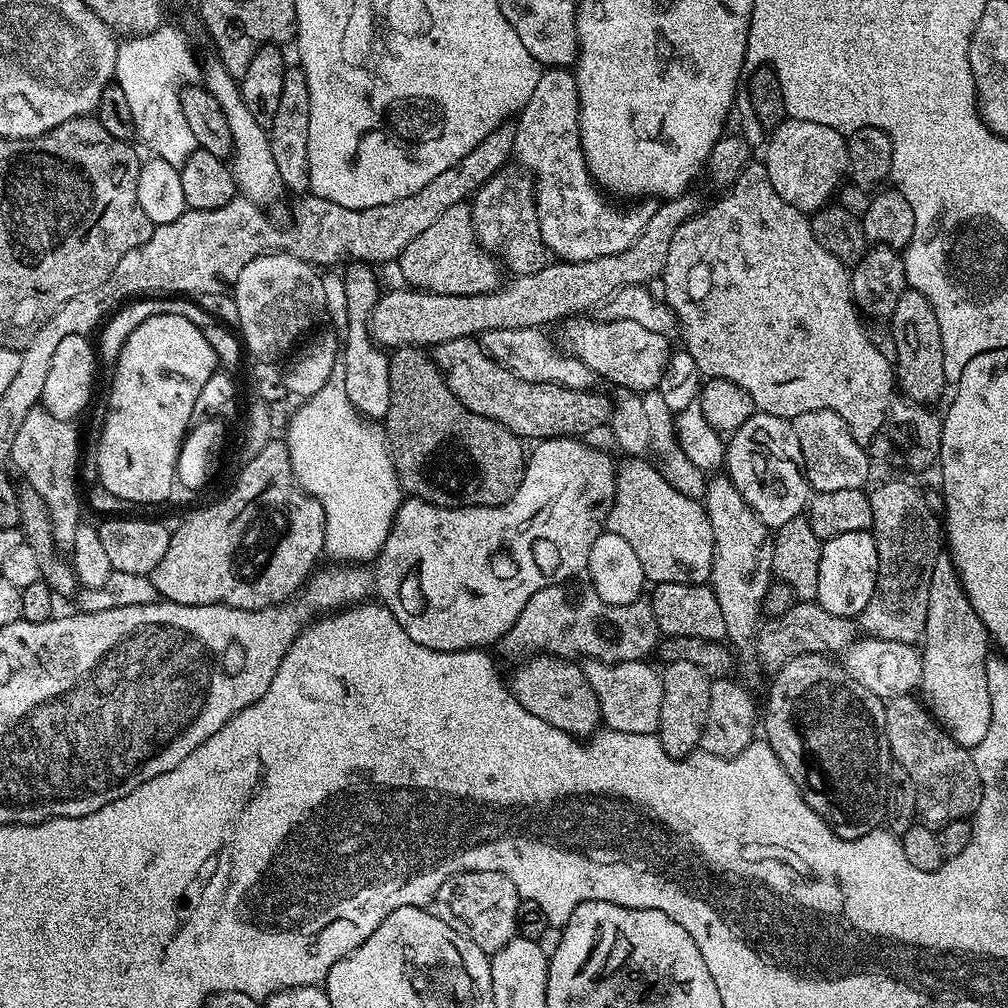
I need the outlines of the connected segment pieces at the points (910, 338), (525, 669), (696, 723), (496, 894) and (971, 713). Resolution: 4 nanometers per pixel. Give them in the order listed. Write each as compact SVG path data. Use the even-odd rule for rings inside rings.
M907 290L898 299L898 304L890 317L890 324L892 324L892 344L896 347L894 376L898 381L899 391L916 404L935 405L935 400L943 394L946 387L946 370L942 362L942 334L938 330L938 318L934 318L934 306L930 306L930 302L921 292Z
M533 654L517 663L512 672L510 691L512 697L522 705L534 718L542 718L542 722L550 722L558 730L577 738L587 738L601 727L598 694L594 694L594 686L586 682L586 674L579 663L571 664L571 659L563 656L549 656L547 654Z
M674 660L663 667L660 681L664 694L658 735L662 750L675 760L681 760L699 749L702 730L706 726L706 714L710 710L712 680L694 662Z
M459 872L442 882L434 901L434 911L447 924L463 929L483 952L491 954L516 939L516 915L520 902L518 890L506 874Z
M942 552L930 578L929 609L921 647L923 678L920 696L941 727L969 750L982 742L990 726L990 694L985 666L989 651L990 637L985 624L970 604L951 555Z

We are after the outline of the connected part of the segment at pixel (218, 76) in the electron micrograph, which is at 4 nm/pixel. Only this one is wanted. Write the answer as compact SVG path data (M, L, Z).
M212 58L208 65L203 65L202 84L210 94L214 94L214 98L218 98L218 106L222 106L222 114L226 114L226 123L230 126L230 167L239 195L254 201L255 204L269 206L268 204L274 203L280 195L285 195L286 189L278 174L278 165L274 163L274 154L270 154L270 142L265 125L257 120L254 114L250 114L250 106L246 106L242 98L239 83L218 58Z

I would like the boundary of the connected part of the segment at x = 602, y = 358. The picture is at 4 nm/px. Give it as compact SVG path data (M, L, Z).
M572 318L563 325L564 340L568 343L567 351L571 355L590 366L590 370L594 370L594 374L601 381L609 380L612 386L629 388L632 392L641 394L659 389L660 379L664 377L664 371L668 368L669 337L654 334L654 330L638 326L638 322L588 319L592 318Z

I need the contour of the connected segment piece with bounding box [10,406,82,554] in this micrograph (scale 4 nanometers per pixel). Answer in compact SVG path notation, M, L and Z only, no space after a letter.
M43 406L32 408L23 419L18 434L15 435L10 459L11 466L24 468L23 479L26 483L34 490L38 490L38 494L42 494L42 498L46 498L46 506L50 509L50 522L54 522L54 542L57 549L64 554L71 553L74 538L78 535L78 526L82 523L82 516L80 516L82 492L80 496L80 488L76 485L76 472L78 476L82 455L80 456L80 440L76 437L76 432L72 427L73 425L69 421L54 418L54 414L50 414Z

